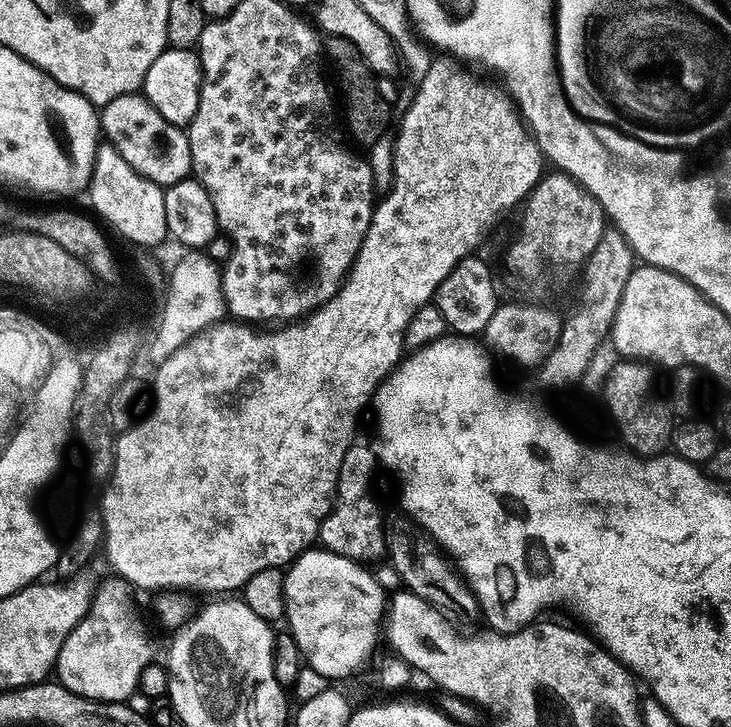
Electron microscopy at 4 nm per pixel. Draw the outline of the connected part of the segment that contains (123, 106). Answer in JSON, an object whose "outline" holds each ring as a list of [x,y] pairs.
{"outline":[[[142,94],[119,96],[114,102],[103,105],[99,113],[100,127],[107,143],[138,170],[150,182],[167,186],[176,184],[179,180],[189,179],[192,171],[190,158],[190,142],[188,133],[181,125],[168,124],[154,106]]]}

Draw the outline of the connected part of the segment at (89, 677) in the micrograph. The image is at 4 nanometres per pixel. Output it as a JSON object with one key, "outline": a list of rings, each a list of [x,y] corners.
{"outline":[[[121,576],[108,577],[91,593],[87,612],[62,642],[54,669],[59,683],[85,700],[102,702],[127,701],[137,691],[140,674],[146,665],[153,663],[152,640],[148,628],[132,601],[134,589]]]}

